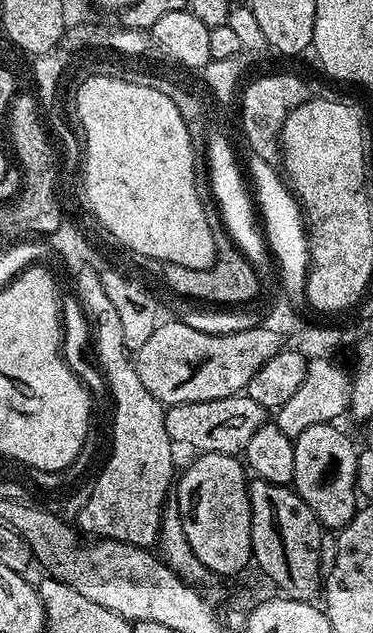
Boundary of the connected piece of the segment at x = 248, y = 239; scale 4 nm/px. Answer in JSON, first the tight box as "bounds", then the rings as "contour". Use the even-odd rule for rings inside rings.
{"bounds":[207,127,272,275],"contour":[[[211,127],[207,132],[207,160],[209,162],[209,174],[211,176],[211,188],[213,194],[219,204],[219,217],[223,222],[223,226],[227,230],[231,241],[235,243],[236,249],[240,250],[247,259],[250,260],[250,266],[255,272],[262,275],[266,270],[265,268],[270,264],[272,265],[272,257],[268,249],[268,244],[264,237],[262,229],[259,227],[259,220],[257,217],[257,210],[252,200],[242,167],[235,162],[235,156],[230,146],[229,138],[225,131],[219,130],[217,127]]]}

